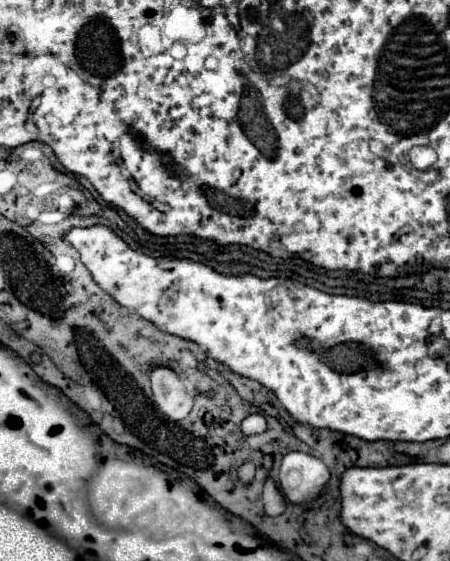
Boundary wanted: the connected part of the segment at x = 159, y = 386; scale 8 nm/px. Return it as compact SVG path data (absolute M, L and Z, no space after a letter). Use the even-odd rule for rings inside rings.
M158 365L150 373L150 381L154 403L167 420L178 422L188 417L194 397L186 391L184 381L178 373L164 365Z

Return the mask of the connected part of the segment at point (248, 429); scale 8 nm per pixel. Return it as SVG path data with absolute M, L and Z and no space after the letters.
M250 415L242 421L242 431L244 435L254 435L254 433L262 433L266 429L266 419L262 415Z

